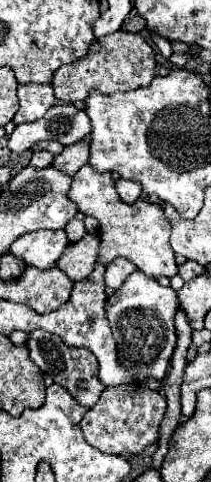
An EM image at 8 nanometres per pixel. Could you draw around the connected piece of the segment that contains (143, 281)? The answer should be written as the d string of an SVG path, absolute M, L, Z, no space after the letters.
M135 270L125 280L125 286L107 300L107 320L113 326L113 336L119 348L119 360L137 378L165 378L177 342L173 324L177 306L177 292L173 288L163 288L157 280L149 278L141 270Z

